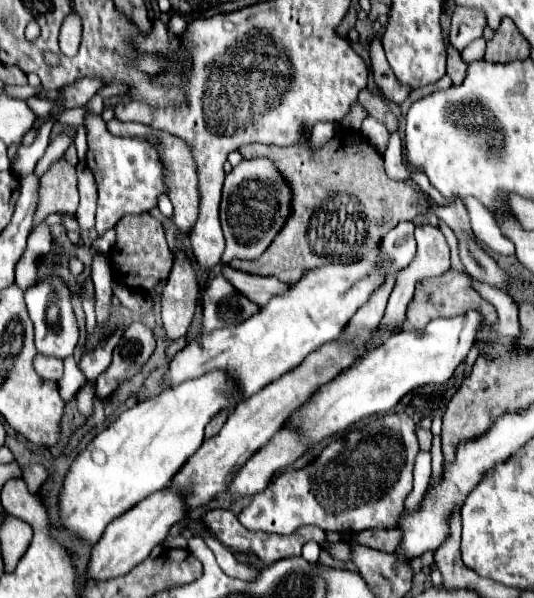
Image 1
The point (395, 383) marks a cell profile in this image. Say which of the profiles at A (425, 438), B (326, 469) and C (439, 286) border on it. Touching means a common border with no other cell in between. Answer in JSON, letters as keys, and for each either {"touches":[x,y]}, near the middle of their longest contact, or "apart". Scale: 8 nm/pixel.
{"A":"apart","B":{"touches":[382,414]},"C":{"touches":[450,317]}}

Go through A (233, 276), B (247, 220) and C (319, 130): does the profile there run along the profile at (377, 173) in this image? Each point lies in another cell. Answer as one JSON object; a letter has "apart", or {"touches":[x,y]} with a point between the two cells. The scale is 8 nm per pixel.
{"A":{"touches":[258,274]},"B":{"touches":[290,205]},"C":{"touches":[324,142]}}

